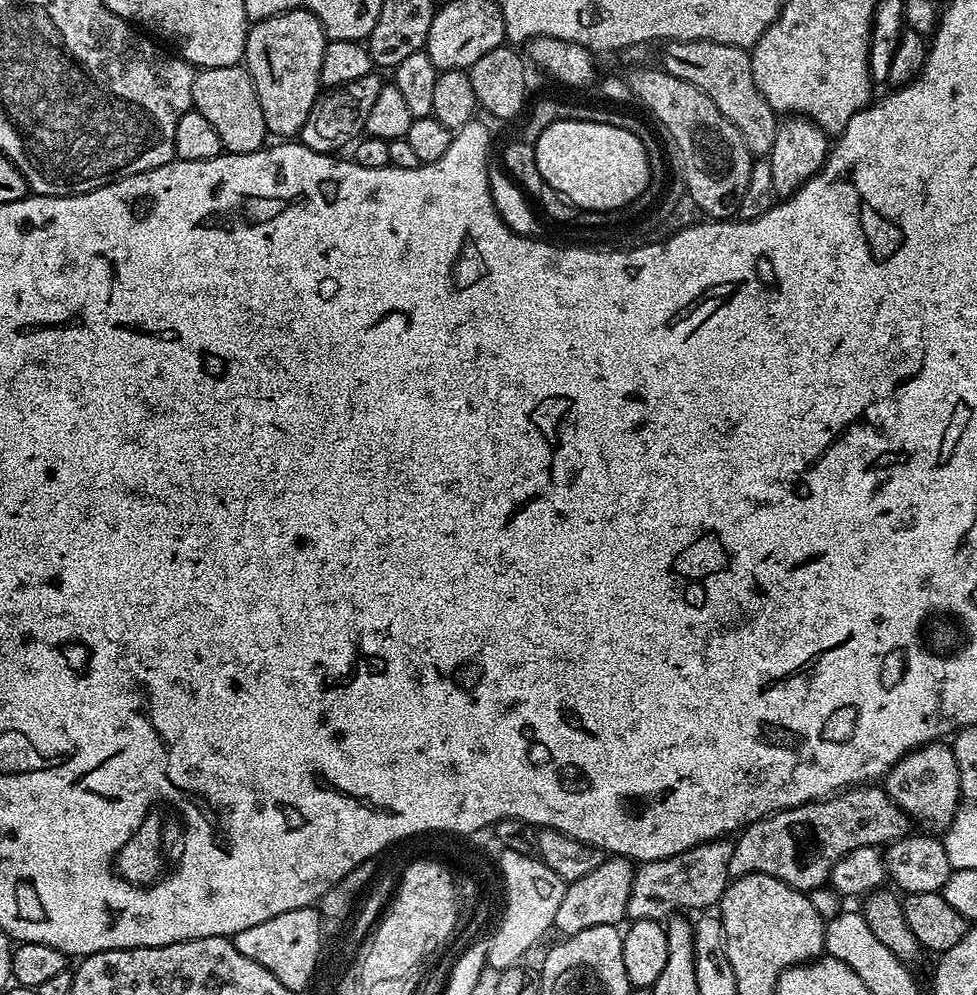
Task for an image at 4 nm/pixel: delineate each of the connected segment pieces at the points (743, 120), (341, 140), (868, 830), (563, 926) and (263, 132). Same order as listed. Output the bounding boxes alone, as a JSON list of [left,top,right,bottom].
[[660,40,780,157],[299,71,385,154],[729,786,910,893],[552,856,635,937],[192,64,270,154]]

